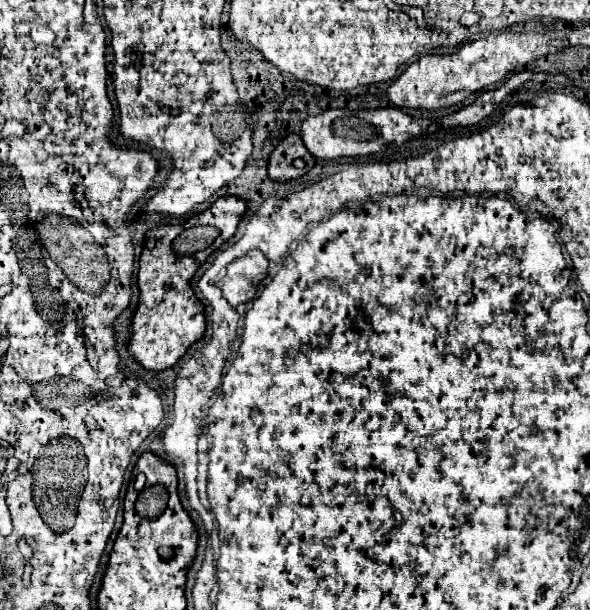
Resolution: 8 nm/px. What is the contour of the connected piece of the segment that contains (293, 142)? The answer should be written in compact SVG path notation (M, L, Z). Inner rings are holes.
M288 134L270 154L270 160L268 160L268 176L272 180L292 180L292 178L298 178L304 174L304 170L298 170L294 166L294 160L296 158L302 158L306 162L306 168L312 168L314 166L314 158L306 152L304 144L302 144L302 138L298 134Z

